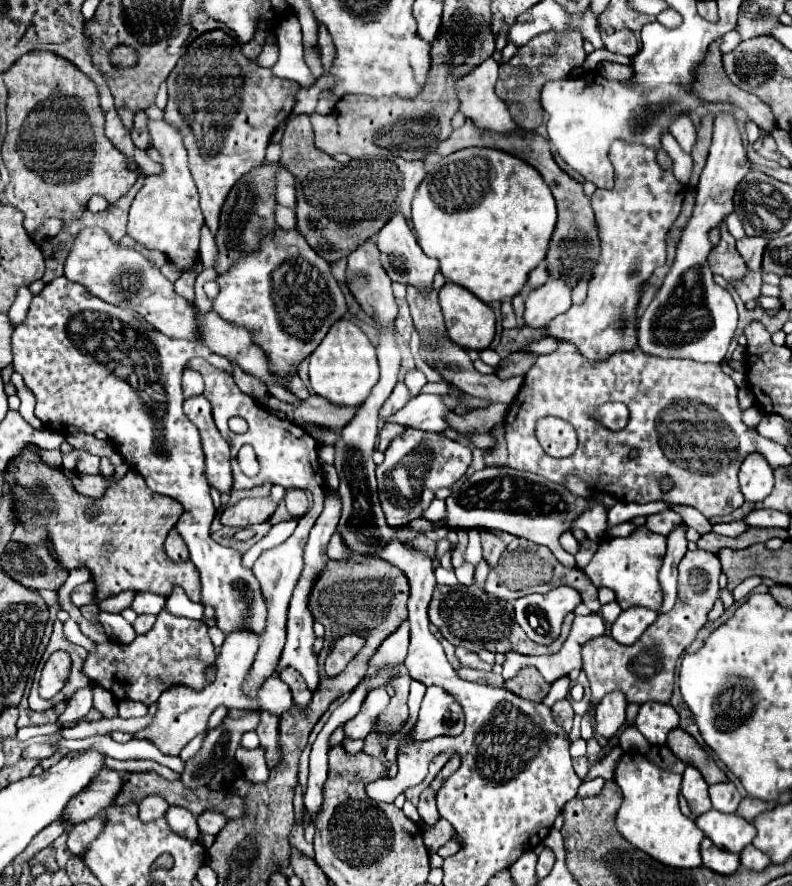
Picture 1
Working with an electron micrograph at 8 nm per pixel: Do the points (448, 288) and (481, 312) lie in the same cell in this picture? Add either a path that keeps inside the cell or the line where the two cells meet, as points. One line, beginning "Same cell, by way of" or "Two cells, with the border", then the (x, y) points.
Same cell, by way of (462, 302)

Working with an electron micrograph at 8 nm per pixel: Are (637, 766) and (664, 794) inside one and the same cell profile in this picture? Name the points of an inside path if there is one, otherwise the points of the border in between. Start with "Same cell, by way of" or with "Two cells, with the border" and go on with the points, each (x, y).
Same cell, by way of (648, 778)

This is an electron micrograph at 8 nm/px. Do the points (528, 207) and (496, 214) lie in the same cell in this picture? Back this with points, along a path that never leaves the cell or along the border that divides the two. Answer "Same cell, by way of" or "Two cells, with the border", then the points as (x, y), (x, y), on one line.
Same cell, by way of (508, 201)

